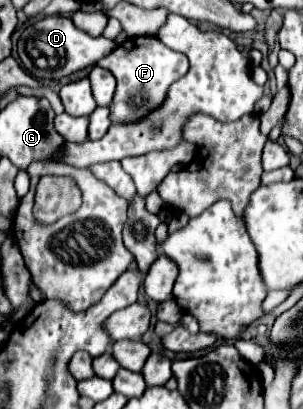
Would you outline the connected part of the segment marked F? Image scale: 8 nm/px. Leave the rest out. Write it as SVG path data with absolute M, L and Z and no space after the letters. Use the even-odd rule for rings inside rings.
M130 37L122 45L98 61L100 67L108 69L116 77L116 93L110 103L112 123L138 123L148 113L158 109L168 95L168 87L188 73L188 57L172 51L156 37ZM140 97L144 101L140 101Z

